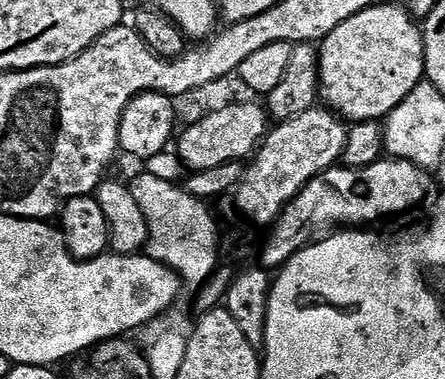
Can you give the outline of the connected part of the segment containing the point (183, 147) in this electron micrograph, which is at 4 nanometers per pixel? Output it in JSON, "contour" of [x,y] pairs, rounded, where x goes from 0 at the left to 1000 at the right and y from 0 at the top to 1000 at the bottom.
{"contour":[[[526,272],[458,306],[449,325],[431,327],[413,351],[409,346],[398,364],[396,391],[425,454],[472,449],[499,430],[560,417],[598,361],[604,335],[604,303],[587,274]]]}

